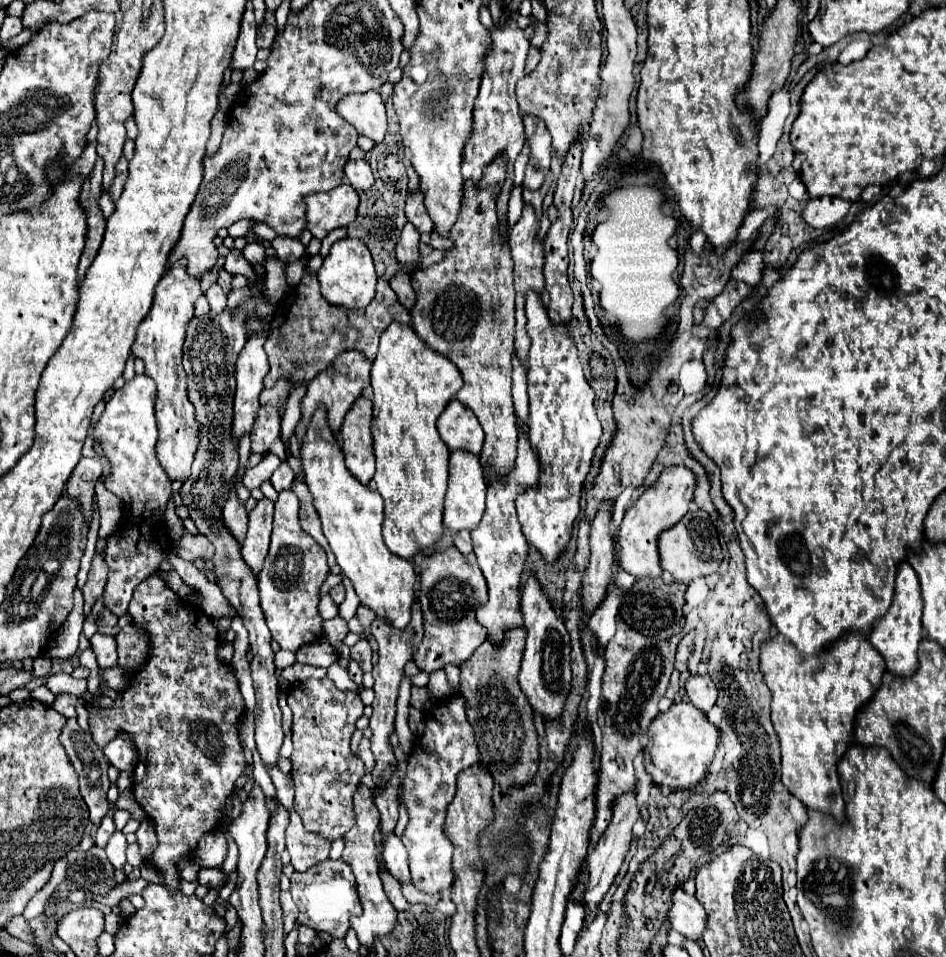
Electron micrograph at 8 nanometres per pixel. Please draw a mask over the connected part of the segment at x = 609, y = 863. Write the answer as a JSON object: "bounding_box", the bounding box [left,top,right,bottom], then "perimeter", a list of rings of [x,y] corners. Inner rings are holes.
{"bounding_box":[583,795,639,931],"perimeter":[[[623,795],[615,809],[613,809],[613,819],[609,823],[609,827],[605,829],[605,833],[601,835],[599,843],[591,849],[589,857],[587,857],[587,887],[585,887],[585,893],[583,893],[583,907],[585,907],[585,919],[583,919],[583,931],[585,927],[589,927],[589,923],[595,919],[597,911],[599,911],[599,903],[603,899],[603,895],[609,891],[615,875],[619,873],[619,867],[629,851],[629,843],[631,843],[631,829],[635,825],[635,821],[639,819],[639,809],[637,809],[637,801],[635,801],[635,795]]]}

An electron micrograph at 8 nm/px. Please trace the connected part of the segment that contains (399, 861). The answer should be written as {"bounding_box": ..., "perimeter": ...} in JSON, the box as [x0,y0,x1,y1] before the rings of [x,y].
{"bounding_box":[383,833,409,881],"perimeter":[[[393,833],[383,839],[383,859],[391,875],[395,875],[399,881],[409,881],[409,863],[405,845]]]}

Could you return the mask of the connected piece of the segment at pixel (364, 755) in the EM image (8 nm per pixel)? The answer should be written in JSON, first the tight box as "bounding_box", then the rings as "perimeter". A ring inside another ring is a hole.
{"bounding_box":[359,737,375,771],"perimeter":[[[363,737],[361,743],[359,743],[359,757],[363,759],[367,771],[371,771],[373,765],[375,765],[375,757],[373,757],[373,751],[371,751],[371,741],[365,739],[365,737]]]}

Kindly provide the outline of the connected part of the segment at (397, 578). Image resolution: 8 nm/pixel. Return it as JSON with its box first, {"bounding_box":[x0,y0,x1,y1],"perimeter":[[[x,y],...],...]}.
{"bounding_box":[299,405,415,629],"perimeter":[[[319,405],[313,413],[305,439],[301,441],[299,455],[323,535],[327,537],[341,571],[351,579],[361,605],[371,607],[377,617],[389,619],[395,627],[405,629],[411,621],[411,605],[415,601],[415,569],[411,561],[393,555],[383,543],[383,499],[377,491],[357,481],[345,467],[341,445],[327,423],[325,405]]]}

